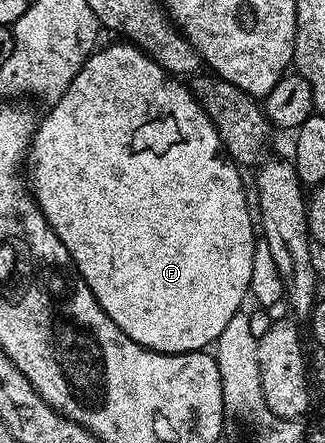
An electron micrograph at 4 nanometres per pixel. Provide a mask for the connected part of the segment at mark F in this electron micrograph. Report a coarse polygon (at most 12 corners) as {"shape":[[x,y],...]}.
{"shape":[[97,48],[30,192],[102,311],[219,342],[258,240],[191,88]]}

